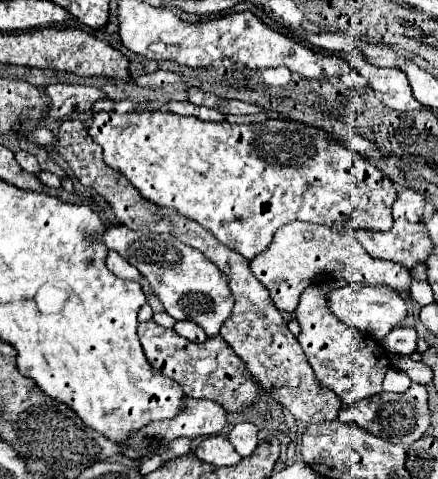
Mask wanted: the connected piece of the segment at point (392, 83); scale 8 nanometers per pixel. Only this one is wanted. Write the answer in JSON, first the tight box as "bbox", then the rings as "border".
{"bbox":[342,50,420,112],"border":[[[360,50],[346,52],[342,54],[346,62],[368,80],[368,86],[376,92],[382,94],[382,100],[388,108],[400,110],[400,112],[410,112],[410,110],[420,110],[420,102],[412,96],[410,82],[404,72],[396,68],[376,68],[370,66]]]}

